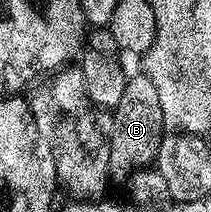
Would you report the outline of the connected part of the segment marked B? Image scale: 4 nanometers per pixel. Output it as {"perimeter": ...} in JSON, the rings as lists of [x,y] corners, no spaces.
{"perimeter":[[[145,75],[128,76],[125,91],[121,95],[121,103],[113,106],[112,117],[109,117],[109,177],[112,182],[126,182],[138,169],[146,169],[158,158],[159,148],[165,136],[165,126],[161,115],[161,95],[157,95],[157,87],[153,87],[153,79]]]}

